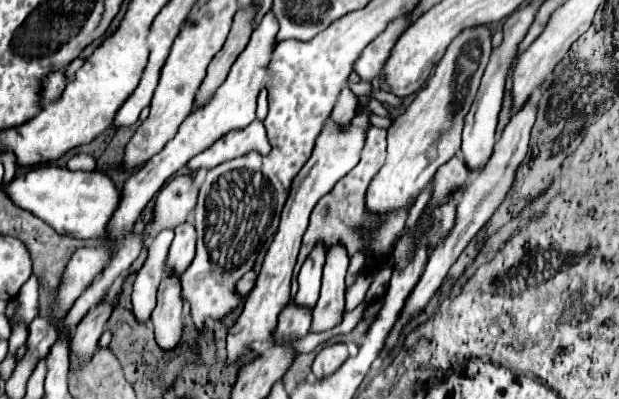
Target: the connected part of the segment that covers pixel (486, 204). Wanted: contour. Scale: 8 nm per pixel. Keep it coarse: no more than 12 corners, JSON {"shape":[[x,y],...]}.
{"shape":[[532,97],[458,201],[392,337],[438,291],[468,241],[510,191],[528,151]]}

